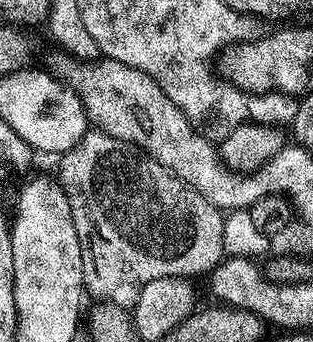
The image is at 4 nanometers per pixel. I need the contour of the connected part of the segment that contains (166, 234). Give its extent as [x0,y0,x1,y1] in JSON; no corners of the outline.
[58,130,225,306]

